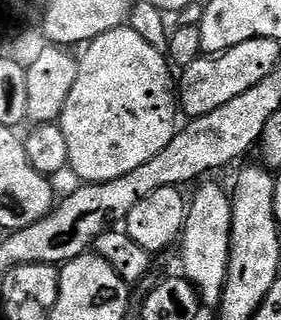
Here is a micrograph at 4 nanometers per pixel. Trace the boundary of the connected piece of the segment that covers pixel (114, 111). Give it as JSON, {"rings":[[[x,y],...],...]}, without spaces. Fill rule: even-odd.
{"rings":[[[129,25],[109,29],[107,33],[102,33],[101,36],[87,43],[81,52],[83,52],[83,56],[79,55],[77,59],[76,81],[73,82],[73,89],[70,90],[68,99],[64,103],[63,111],[57,120],[59,128],[63,130],[63,136],[65,137],[65,149],[69,149],[67,166],[70,174],[75,174],[79,181],[83,183],[117,181],[117,177],[125,177],[125,173],[133,173],[133,169],[138,169],[140,165],[145,165],[145,161],[153,161],[153,157],[157,157],[157,153],[161,153],[161,149],[165,149],[165,145],[169,145],[169,141],[173,141],[177,130],[177,122],[175,123],[177,87],[173,82],[173,75],[171,79],[173,67],[164,52],[158,51],[153,45],[149,45],[149,41],[145,41],[145,37],[141,37],[141,33],[137,33]]]}

